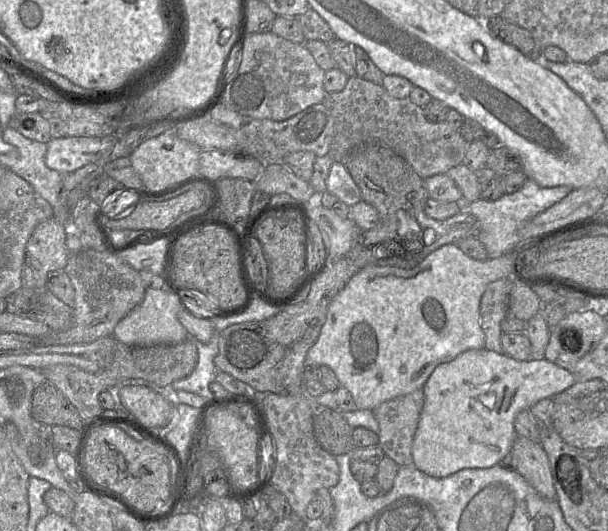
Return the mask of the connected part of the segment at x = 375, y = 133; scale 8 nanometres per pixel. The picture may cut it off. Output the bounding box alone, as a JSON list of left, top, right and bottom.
[322,76,468,179]

